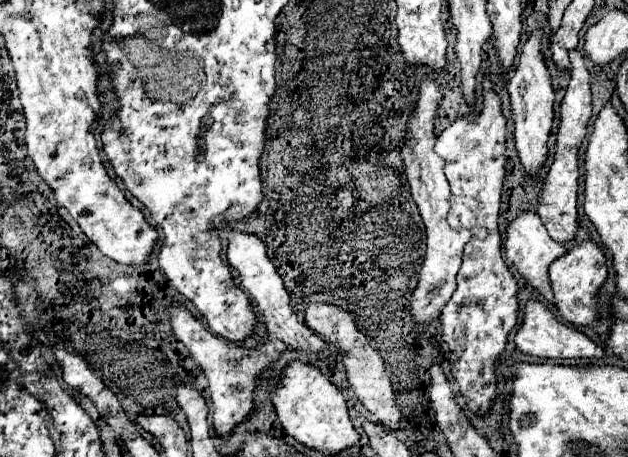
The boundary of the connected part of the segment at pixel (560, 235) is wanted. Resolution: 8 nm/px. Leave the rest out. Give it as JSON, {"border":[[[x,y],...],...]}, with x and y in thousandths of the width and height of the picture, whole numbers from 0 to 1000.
{"border":[[[906,112],[909,129],[909,177],[903,186],[903,204],[890,234],[890,282],[887,282],[887,317],[881,361],[871,374],[865,396],[858,435],[855,435],[855,470],[871,497],[874,514],[890,532],[903,532],[916,519],[919,505],[919,409],[922,409],[922,370],[919,370],[919,335],[935,291],[935,265],[941,256],[941,195],[938,195],[938,151],[935,129],[925,112]]]}

